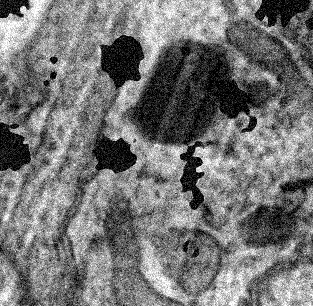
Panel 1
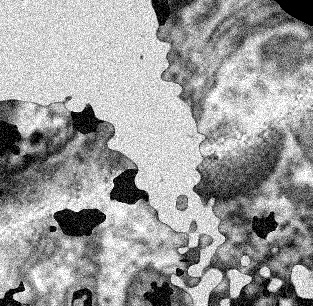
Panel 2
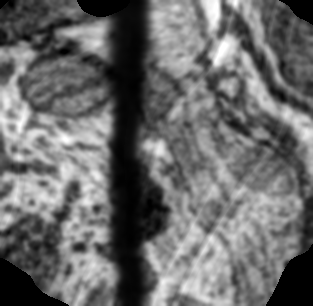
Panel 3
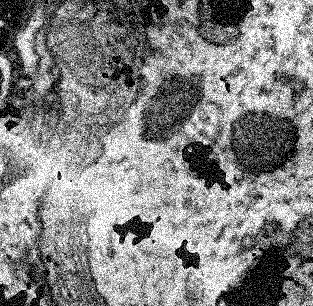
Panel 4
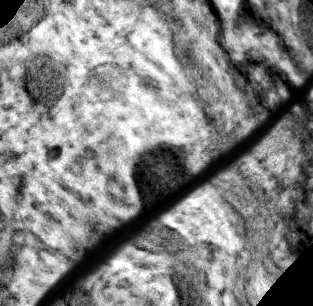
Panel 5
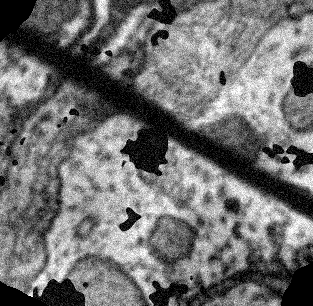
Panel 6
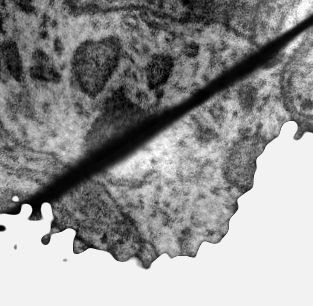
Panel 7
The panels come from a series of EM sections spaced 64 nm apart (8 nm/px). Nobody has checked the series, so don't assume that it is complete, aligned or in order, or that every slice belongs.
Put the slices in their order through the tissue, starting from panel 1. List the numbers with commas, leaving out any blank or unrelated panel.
1, 2, 7, 3, 5, 6, 4

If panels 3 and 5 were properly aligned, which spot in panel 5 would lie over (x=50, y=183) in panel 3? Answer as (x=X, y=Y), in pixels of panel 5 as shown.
(x=11, y=171)

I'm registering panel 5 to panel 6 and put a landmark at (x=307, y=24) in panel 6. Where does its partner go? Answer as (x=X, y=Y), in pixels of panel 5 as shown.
(x=230, y=263)

